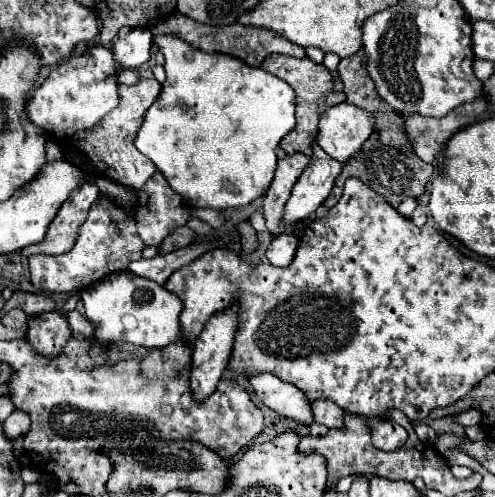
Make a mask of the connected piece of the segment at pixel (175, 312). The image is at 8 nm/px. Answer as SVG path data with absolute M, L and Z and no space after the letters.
M129 270L109 274L95 282L95 286L83 290L81 300L85 304L85 316L95 324L95 338L103 344L123 340L137 346L163 348L181 340L179 314L183 310L183 302L149 278L135 276Z

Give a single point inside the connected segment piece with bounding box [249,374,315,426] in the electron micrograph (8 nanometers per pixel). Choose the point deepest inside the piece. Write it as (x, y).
(286, 399)

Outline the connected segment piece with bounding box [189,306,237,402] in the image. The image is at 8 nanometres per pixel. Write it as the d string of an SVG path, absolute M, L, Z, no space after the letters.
M233 306L231 310L223 310L223 314L215 314L207 326L203 328L203 332L199 334L199 338L195 340L195 350L193 350L193 366L191 366L191 374L189 374L189 386L193 392L193 398L197 402L205 402L207 396L211 396L223 376L223 370L227 366L229 354L231 354L231 346L233 346L233 336L237 330L237 308Z

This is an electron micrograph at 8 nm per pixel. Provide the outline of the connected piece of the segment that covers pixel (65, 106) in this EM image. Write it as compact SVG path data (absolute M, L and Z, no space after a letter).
M95 44L83 56L71 59L55 66L49 78L33 92L33 98L27 104L31 122L47 130L53 138L67 138L79 130L89 130L95 126L107 112L119 104L117 94L117 72L109 48Z

